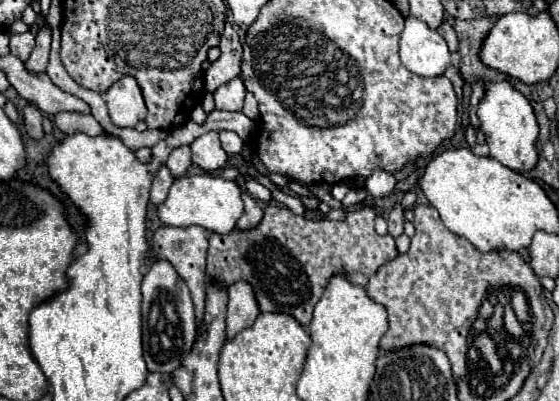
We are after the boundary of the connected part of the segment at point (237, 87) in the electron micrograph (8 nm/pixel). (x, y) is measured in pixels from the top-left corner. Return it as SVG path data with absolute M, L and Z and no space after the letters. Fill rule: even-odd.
M237 76L231 82L219 86L215 90L215 108L217 110L241 110L243 108L243 100L245 100L245 86L243 80Z

